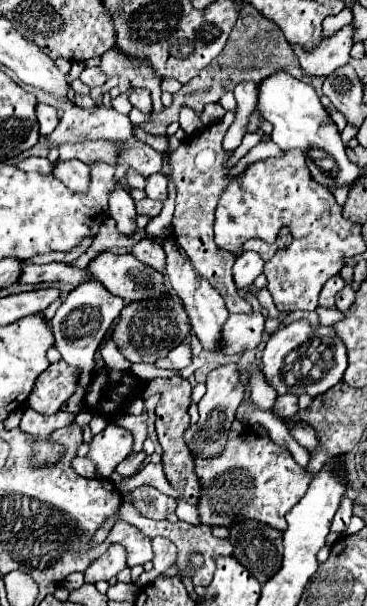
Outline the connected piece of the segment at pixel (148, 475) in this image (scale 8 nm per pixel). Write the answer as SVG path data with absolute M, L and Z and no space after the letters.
M148 464L146 468L142 468L136 476L132 478L124 478L118 486L120 492L130 492L132 488L138 486L154 486L156 490L160 490L162 494L170 496L170 498L180 498L180 494L170 486L170 482L164 476L164 470L160 464Z

